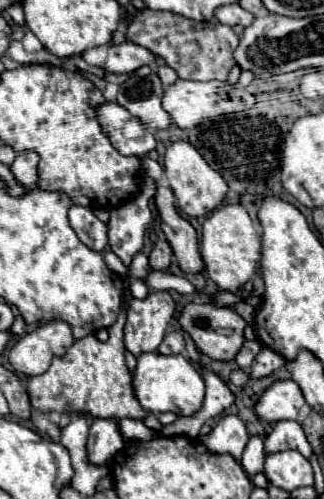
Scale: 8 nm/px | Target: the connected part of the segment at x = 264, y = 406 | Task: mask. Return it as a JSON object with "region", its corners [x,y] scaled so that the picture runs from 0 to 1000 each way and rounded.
{"region":[[[852,764],[790,808],[790,828],[802,836],[840,836],[840,848],[864,840],[914,840],[938,808],[932,780],[920,780],[914,764]]]}

